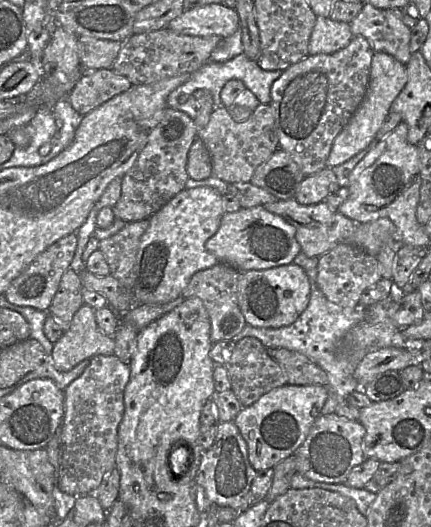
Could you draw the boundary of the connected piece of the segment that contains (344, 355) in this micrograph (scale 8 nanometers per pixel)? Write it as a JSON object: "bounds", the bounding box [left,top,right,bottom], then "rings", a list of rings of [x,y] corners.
{"bounds":[231,267,368,416],"rings":[[[317,267],[307,270],[306,273],[311,286],[310,302],[294,323],[280,328],[258,328],[247,324],[231,340],[237,343],[245,337],[254,337],[268,350],[286,348],[296,351],[321,367],[328,376],[326,384],[328,396],[320,412],[323,416],[335,413],[339,404],[347,401],[348,396],[354,390],[360,389],[354,372],[368,350],[343,348],[343,343],[346,341],[350,330],[365,318],[366,308],[362,308],[360,304],[355,308],[342,308],[329,302],[317,286]]]}

